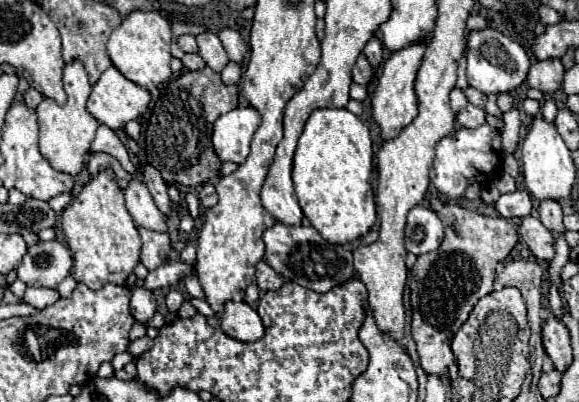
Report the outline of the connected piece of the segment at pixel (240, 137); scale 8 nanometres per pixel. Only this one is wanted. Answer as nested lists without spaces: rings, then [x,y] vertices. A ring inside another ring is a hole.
[[[249,105],[221,115],[213,127],[213,147],[219,159],[241,165],[249,155],[249,143],[259,123],[259,111]]]

